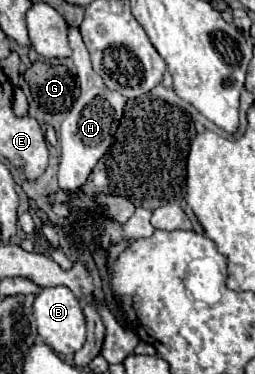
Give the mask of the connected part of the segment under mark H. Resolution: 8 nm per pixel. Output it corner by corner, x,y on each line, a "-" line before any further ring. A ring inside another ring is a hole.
68,28
68,40
70,40
72,60
78,70
78,82
82,92
80,92
80,98
72,104
66,120
60,126
60,146
62,146
60,158
62,160
60,160
57,177
60,189
69,191
70,194
77,194
80,186
86,182
92,172
94,164
104,156
104,152
112,144
126,100
116,90
110,90
100,78
100,74
94,72
88,58
88,50
82,42
78,28

